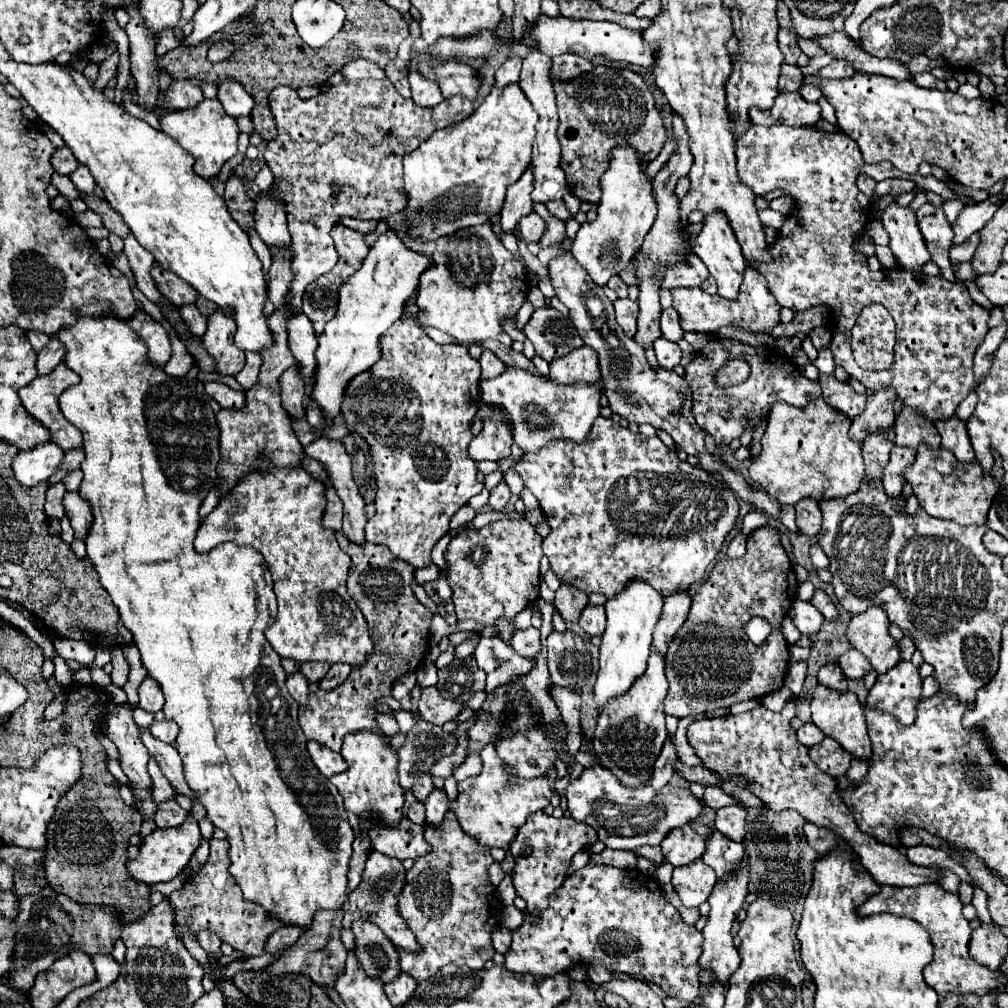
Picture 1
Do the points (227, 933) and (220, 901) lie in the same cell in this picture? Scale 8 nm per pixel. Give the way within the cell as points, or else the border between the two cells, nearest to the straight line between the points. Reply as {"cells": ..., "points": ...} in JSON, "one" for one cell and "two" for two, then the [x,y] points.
{"cells":"one","points":[[228,916]]}

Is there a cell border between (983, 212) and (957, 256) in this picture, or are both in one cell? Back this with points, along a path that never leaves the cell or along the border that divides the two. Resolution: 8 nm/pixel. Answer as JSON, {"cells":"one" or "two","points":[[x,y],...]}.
{"cells":"two","points":[[953,245],[963,244],[964,242],[966,242],[966,240],[968,240],[968,238],[970,238],[970,236],[972,236],[972,234],[979,233]]}

